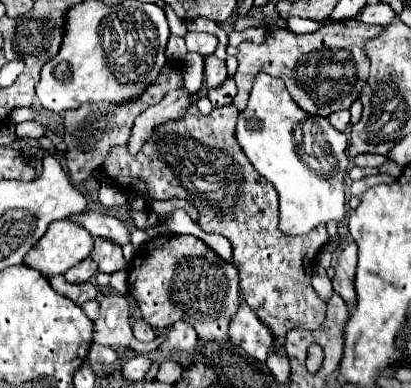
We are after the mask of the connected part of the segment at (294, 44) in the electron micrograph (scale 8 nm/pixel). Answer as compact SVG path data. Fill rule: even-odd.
M345 19L333 21L321 27L317 33L309 35L295 35L289 29L275 29L265 35L263 45L243 41L237 47L235 55L239 67L233 75L237 83L237 95L233 99L233 105L237 109L243 109L247 105L253 79L259 71L263 71L273 77L281 77L293 101L311 115L329 117L335 111L349 109L351 103L359 99L361 89L365 87L369 77L369 61L359 61L361 55L365 57L363 45L367 39L377 37L381 31L383 27L379 25L369 25L359 19Z

